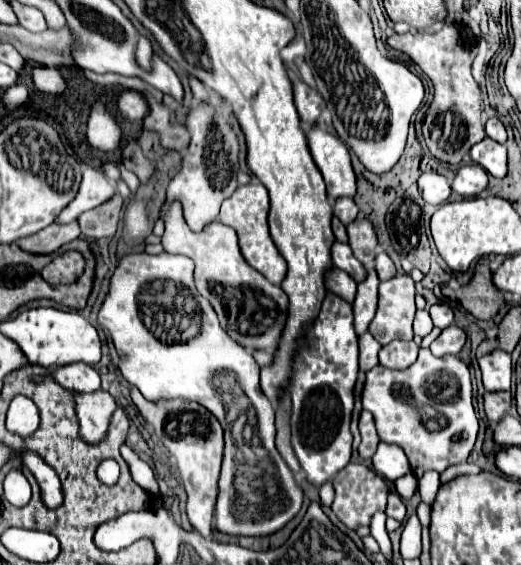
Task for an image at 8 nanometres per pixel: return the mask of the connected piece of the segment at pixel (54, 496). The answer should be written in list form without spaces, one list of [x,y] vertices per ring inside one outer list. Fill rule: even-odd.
[[[21,451],[18,452],[18,455],[21,458],[22,465],[27,467],[39,481],[47,507],[53,507],[53,505],[57,507],[61,503],[61,483],[59,483],[57,473],[33,451]]]

